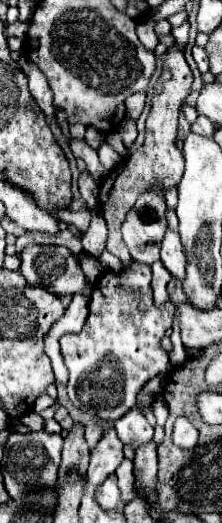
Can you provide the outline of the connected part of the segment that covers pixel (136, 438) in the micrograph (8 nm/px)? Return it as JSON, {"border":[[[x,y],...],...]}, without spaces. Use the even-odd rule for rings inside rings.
{"border":[[[133,407],[119,421],[115,421],[115,431],[123,443],[133,445],[135,449],[153,439],[153,427],[147,423],[145,415],[137,407]]]}

